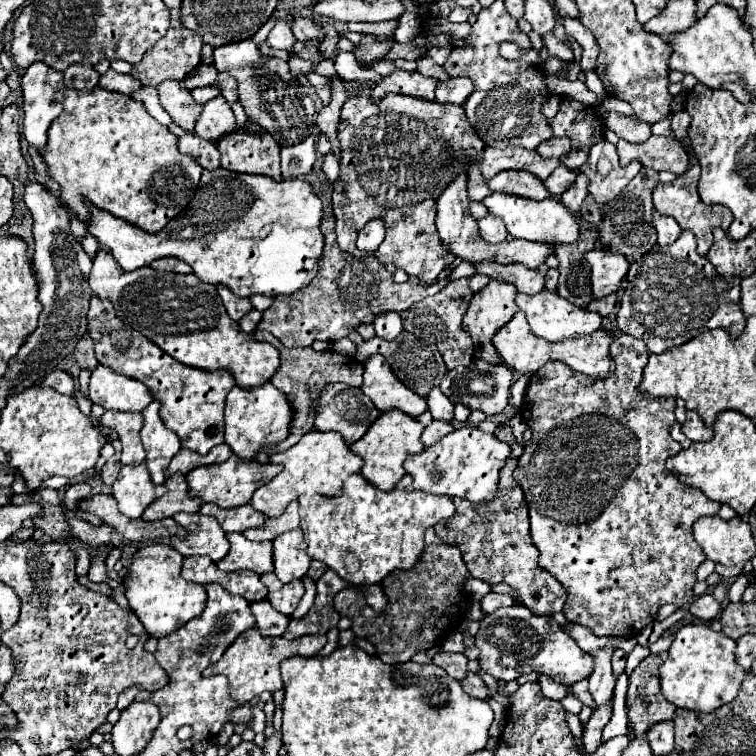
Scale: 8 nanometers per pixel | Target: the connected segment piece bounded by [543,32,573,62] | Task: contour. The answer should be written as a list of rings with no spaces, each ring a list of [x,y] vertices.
[[[547,33],[543,36],[548,49],[549,56],[558,57],[563,61],[573,60],[573,49],[567,41],[561,41],[553,36],[553,33]]]

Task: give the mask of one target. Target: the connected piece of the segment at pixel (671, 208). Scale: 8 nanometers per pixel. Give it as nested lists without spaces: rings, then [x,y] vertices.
[[[696,163],[694,167],[690,167],[684,175],[674,179],[672,183],[658,183],[656,189],[654,189],[654,209],[660,215],[674,217],[682,229],[692,231],[696,235],[696,241],[698,241],[698,253],[708,255],[708,251],[712,247],[712,229],[714,227],[728,229],[730,223],[732,223],[732,213],[728,211],[728,207],[704,205],[700,201],[698,191],[696,191],[698,189],[698,175],[700,175],[700,165]]]

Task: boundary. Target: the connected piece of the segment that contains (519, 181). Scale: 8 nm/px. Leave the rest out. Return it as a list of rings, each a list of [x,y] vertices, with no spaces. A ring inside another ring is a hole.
[[[502,171],[494,179],[488,181],[490,191],[518,195],[526,199],[546,199],[550,193],[546,191],[544,183],[540,179],[534,179],[534,175],[526,171]]]

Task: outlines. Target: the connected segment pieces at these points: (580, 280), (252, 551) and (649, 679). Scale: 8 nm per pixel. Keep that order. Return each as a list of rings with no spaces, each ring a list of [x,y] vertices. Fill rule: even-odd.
[[[584,229],[578,243],[574,243],[574,247],[558,247],[558,251],[554,251],[554,255],[560,261],[558,295],[578,307],[588,307],[588,303],[592,301],[590,265],[586,263],[584,255],[594,249],[596,239],[598,239],[598,231]]]
[[[230,533],[228,541],[230,541],[230,551],[218,563],[220,571],[230,573],[230,571],[238,571],[238,569],[252,569],[260,575],[274,571],[270,541],[254,543],[254,541],[248,541],[242,533]]]
[[[668,653],[646,657],[630,677],[626,709],[636,735],[644,735],[646,729],[650,729],[654,723],[674,719],[676,707],[672,703],[666,703],[658,677],[658,667],[666,661],[666,657]]]

